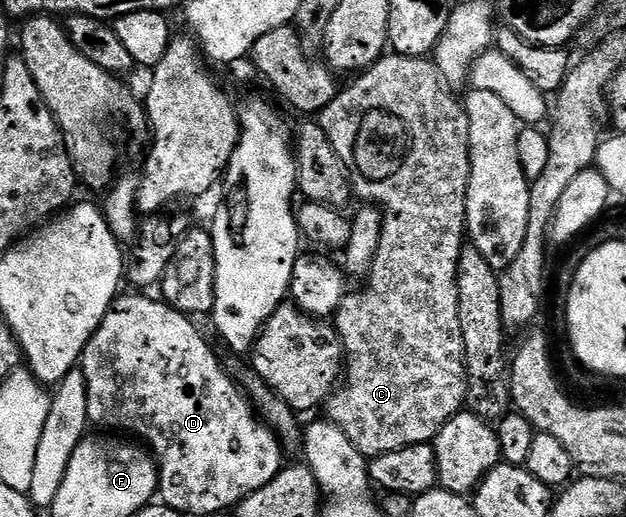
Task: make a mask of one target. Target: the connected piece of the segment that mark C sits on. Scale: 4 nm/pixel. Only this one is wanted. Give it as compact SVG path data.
M395 52L385 53L369 70L363 71L348 87L341 89L330 104L318 115L320 127L326 132L330 144L334 144L334 152L343 160L352 175L352 188L364 200L375 200L382 210L382 240L378 244L378 252L372 260L372 268L366 275L368 287L357 294L345 293L334 315L334 325L344 345L346 369L342 375L342 384L337 385L326 403L327 421L333 422L339 430L358 448L365 459L371 460L386 452L394 452L398 448L406 448L423 442L431 443L436 433L466 406L468 392L468 375L464 368L464 345L462 344L462 328L458 320L458 256L460 249L466 245L466 196L470 184L470 144L468 143L468 117L461 99L455 98L453 87L444 81L435 61L427 57L411 58Z

